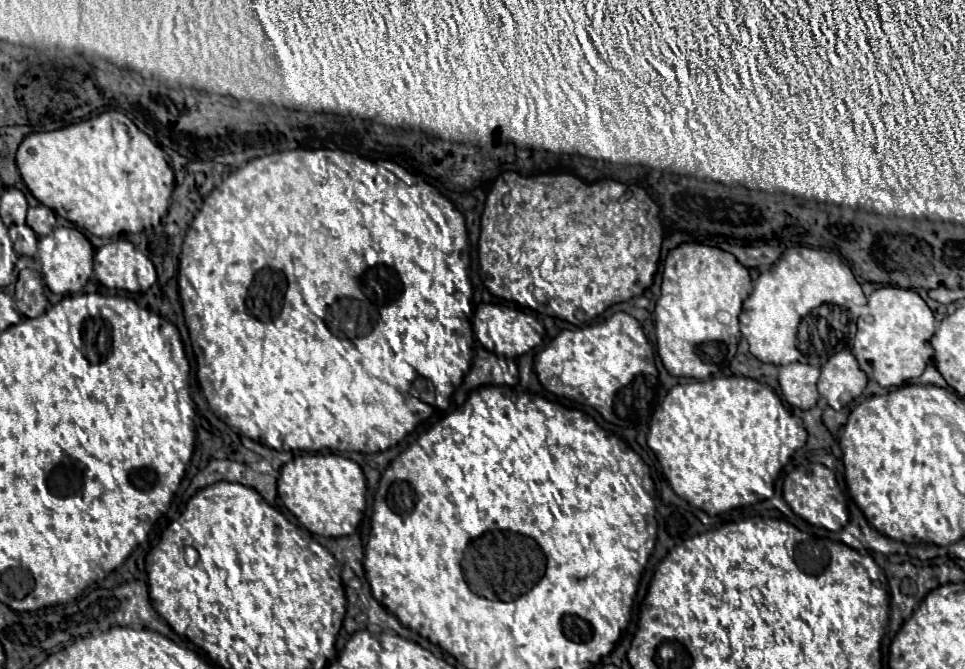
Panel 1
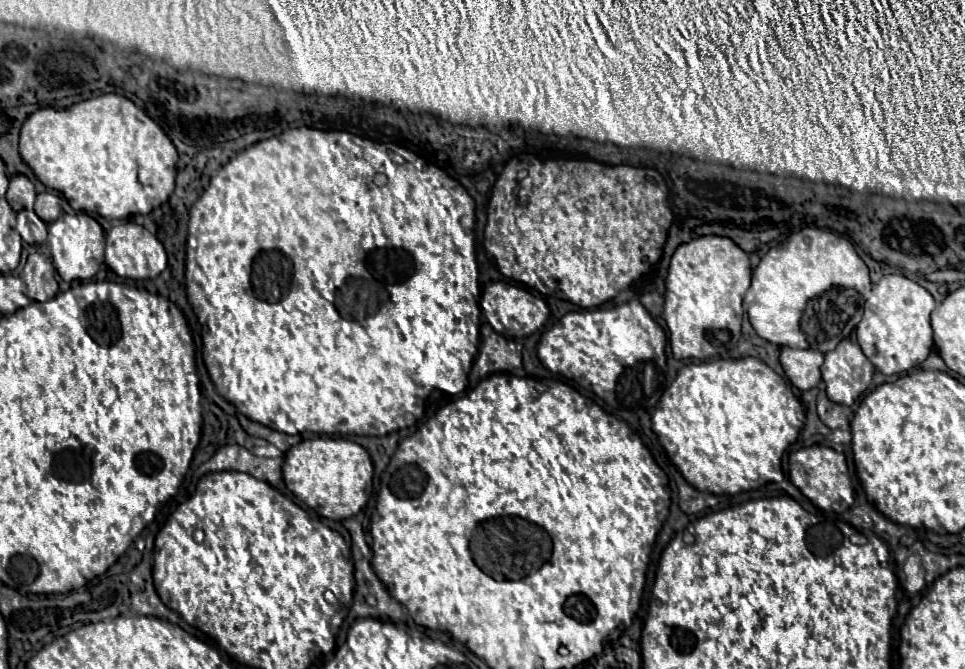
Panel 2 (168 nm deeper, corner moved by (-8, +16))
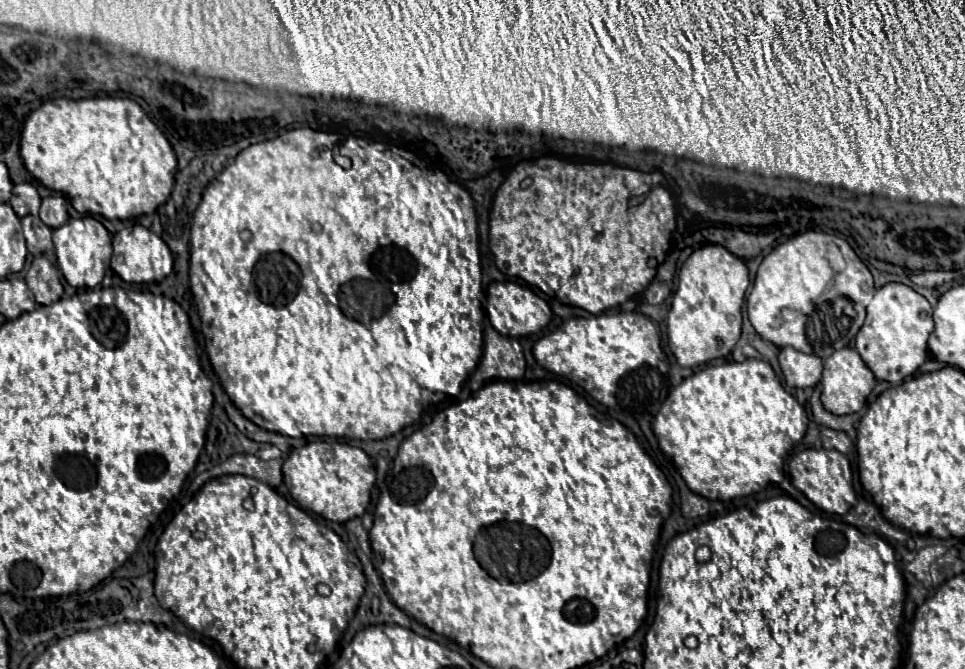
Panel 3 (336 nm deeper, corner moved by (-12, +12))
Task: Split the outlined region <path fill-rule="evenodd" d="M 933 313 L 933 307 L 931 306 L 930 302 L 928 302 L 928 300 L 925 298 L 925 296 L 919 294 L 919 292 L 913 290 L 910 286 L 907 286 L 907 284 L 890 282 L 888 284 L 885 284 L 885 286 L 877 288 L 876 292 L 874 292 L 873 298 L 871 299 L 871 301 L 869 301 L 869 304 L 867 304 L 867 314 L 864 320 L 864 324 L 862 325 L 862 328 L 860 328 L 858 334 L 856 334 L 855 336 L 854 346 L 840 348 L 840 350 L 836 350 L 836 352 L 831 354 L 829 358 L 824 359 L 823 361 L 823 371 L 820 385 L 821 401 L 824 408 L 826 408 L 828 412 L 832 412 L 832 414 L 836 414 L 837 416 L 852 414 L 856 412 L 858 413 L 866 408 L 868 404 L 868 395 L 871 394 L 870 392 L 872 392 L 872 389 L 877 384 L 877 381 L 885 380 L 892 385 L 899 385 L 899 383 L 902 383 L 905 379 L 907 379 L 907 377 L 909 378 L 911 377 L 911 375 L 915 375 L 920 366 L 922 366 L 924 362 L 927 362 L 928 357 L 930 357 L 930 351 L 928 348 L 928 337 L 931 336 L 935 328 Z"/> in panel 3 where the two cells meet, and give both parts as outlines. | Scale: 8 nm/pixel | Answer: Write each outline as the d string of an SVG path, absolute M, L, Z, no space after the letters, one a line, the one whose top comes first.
M890 282L876 289L867 304L867 314L862 328L855 336L854 347L866 366L872 370L876 381L885 380L899 385L915 375L930 357L928 337L934 331L933 307L924 295L907 284Z
M854 346L840 348L823 361L821 377L821 401L832 414L837 416L858 413L866 408L868 395L877 384L872 370L866 366Z

